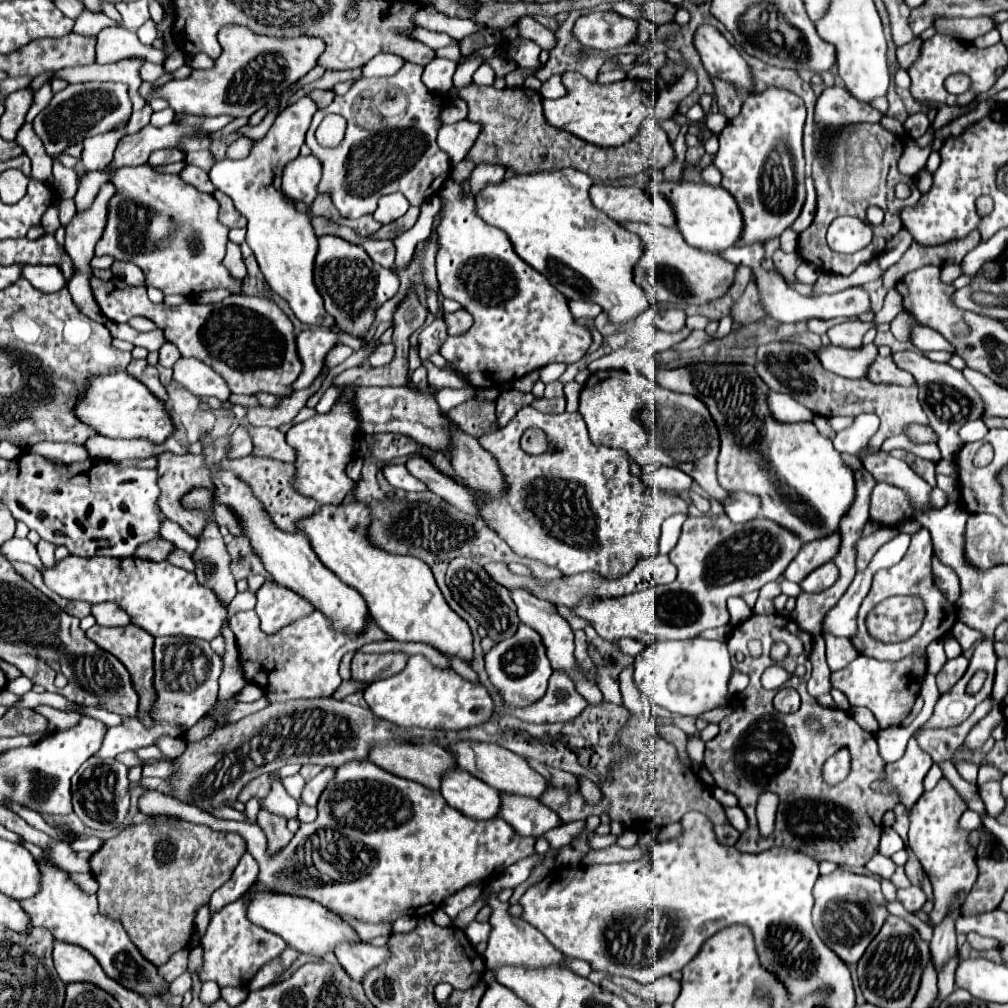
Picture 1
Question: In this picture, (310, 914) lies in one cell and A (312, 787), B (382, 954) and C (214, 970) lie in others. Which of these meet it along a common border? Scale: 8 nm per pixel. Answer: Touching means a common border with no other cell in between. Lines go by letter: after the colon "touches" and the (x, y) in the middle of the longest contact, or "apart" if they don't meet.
A: apart
B: touches (347, 943)
C: touches (262, 926)

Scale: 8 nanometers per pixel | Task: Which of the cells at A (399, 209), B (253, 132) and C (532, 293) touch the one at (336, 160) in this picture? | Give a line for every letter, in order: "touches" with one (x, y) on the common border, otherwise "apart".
A: touches (389, 194)
B: apart
C: touches (442, 183)

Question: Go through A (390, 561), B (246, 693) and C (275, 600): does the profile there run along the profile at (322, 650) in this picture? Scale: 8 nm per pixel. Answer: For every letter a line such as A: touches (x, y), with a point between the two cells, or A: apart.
A: touches (380, 627)
B: touches (257, 685)
C: touches (281, 628)

